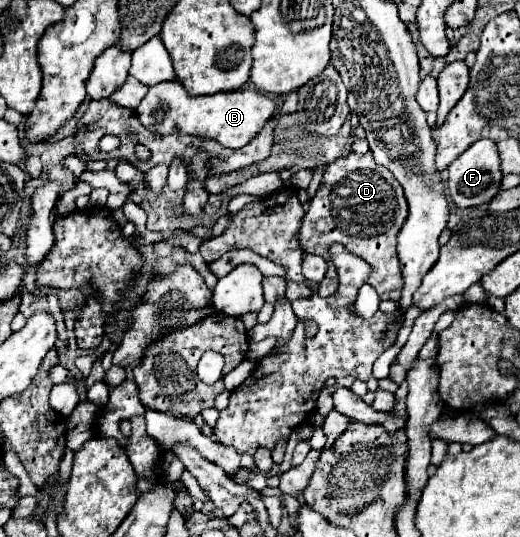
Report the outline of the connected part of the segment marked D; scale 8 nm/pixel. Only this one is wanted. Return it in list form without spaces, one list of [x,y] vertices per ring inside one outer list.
[[[349,153],[329,163],[323,171],[323,179],[315,199],[309,203],[309,209],[303,217],[299,241],[305,253],[321,255],[329,261],[325,279],[319,283],[319,295],[329,297],[337,289],[337,271],[329,255],[333,243],[341,243],[349,253],[369,259],[371,275],[369,285],[379,293],[381,299],[399,301],[403,289],[401,263],[397,257],[397,235],[407,219],[407,201],[403,187],[397,183],[393,173],[375,163],[371,153],[357,155]]]

